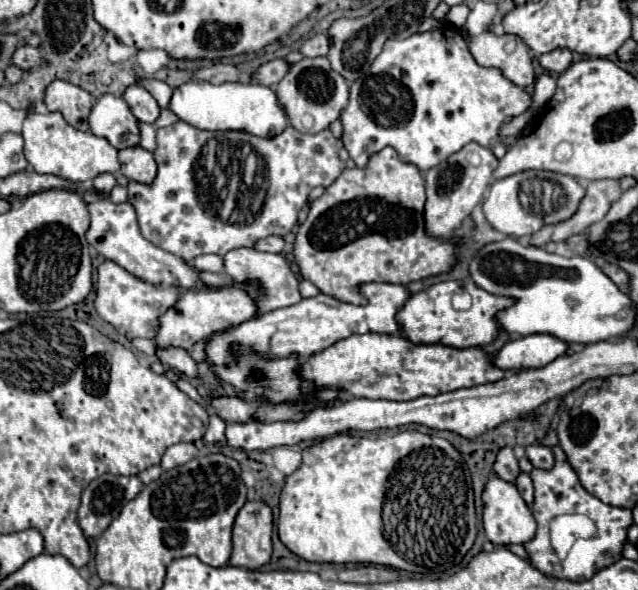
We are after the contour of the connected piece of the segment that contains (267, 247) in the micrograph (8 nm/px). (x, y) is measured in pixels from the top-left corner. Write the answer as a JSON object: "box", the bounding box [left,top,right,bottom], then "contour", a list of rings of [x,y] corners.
{"box":[255,235,283,253],"contour":[[[271,235],[271,237],[265,237],[265,239],[261,239],[257,245],[255,245],[255,249],[259,249],[259,251],[271,251],[271,253],[281,253],[283,251],[283,239],[281,237],[275,237],[275,235]]]}

